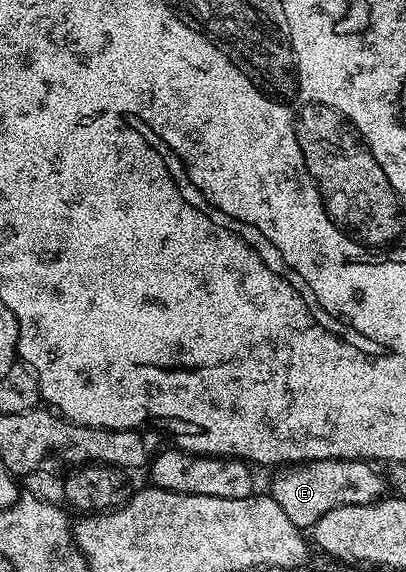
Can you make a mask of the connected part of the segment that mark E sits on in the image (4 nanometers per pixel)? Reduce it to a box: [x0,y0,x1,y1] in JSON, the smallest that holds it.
[270,459,386,531]

